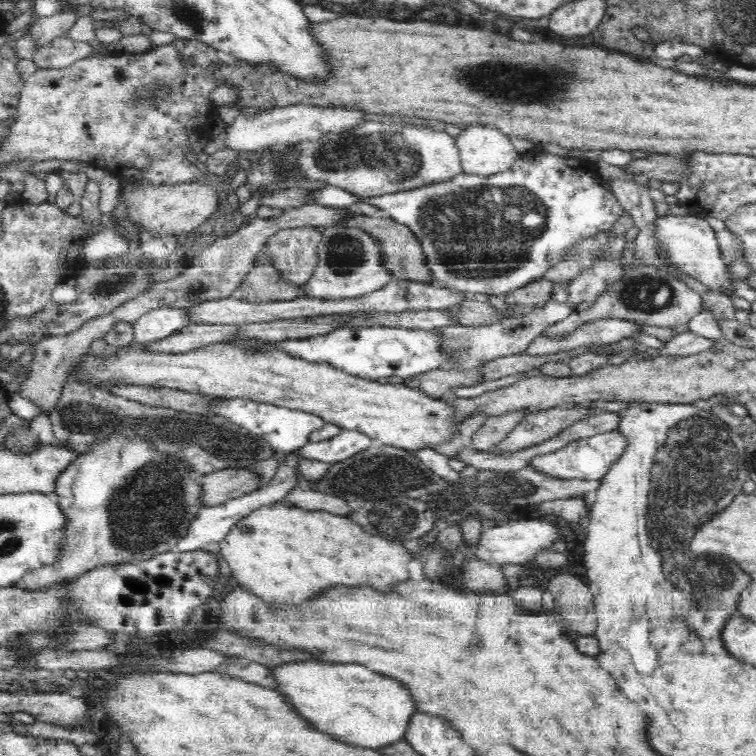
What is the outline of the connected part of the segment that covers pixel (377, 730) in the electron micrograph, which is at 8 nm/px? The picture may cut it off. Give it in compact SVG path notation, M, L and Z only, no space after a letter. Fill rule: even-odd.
M299 659L271 667L270 671L277 684L275 692L278 692L300 717L305 718L323 733L332 734L334 738L342 738L342 742L350 742L354 746L379 749L401 741L405 738L411 715L417 711L415 702L410 702L410 692L402 684L394 682L392 678L374 674L358 664Z

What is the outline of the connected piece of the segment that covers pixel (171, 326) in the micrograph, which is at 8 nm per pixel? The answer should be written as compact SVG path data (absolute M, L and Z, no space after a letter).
M163 307L140 316L133 324L136 344L164 340L182 328L193 326L191 314L182 307Z

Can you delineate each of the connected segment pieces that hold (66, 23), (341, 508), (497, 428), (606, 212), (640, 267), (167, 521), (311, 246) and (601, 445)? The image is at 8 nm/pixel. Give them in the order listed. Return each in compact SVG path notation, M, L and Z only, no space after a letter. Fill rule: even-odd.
M62 10L52 16L42 16L34 19L26 28L26 34L31 36L37 46L42 46L56 37L64 36L78 20L77 10Z
M301 478L301 481L283 499L286 503L309 508L311 511L330 511L332 514L339 515L348 515L350 512L354 512L354 508L348 505L348 501L310 487L306 478Z
M518 410L518 412L506 412L506 414L486 417L482 427L472 437L472 448L478 452L490 453L494 446L498 446L510 432L516 429L528 413L532 412Z
M540 150L538 154L530 156L530 158L518 157L514 164L501 173L496 173L490 176L482 176L479 174L461 173L450 180L444 182L436 182L432 185L422 186L420 188L406 190L404 192L385 194L379 197L365 197L365 202L376 206L384 215L393 218L396 222L406 225L415 237L418 239L419 245L422 247L424 261L428 269L430 269L431 276L434 280L442 282L442 284L454 291L475 295L476 293L483 293L487 295L504 295L511 291L522 289L528 286L530 282L542 279L548 268L552 268L554 264L562 262L566 258L566 250L572 248L572 244L582 242L584 238L590 238L594 234L608 231L611 226L625 213L623 206L619 200L598 184L598 178L592 172L582 170L580 166L572 164L578 158L572 158L570 154L566 156L552 156L552 153Z
M630 262L623 265L623 273L588 310L574 310L562 321L548 326L543 336L558 338L568 336L584 324L602 318L621 319L638 325L669 327L688 324L696 314L702 311L703 300L698 292L690 288L684 281L678 279L668 269L658 269L654 265L644 265L640 262Z
M120 434L97 438L86 452L78 456L58 475L55 482L55 496L64 516L63 540L56 549L56 556L50 564L43 564L29 570L12 584L24 590L44 590L48 586L66 586L76 578L104 566L116 564L138 564L158 554L176 550L178 542L188 532L204 503L201 494L204 487L190 472L190 467L178 457L164 455L144 437L126 439Z
M316 227L285 228L278 230L264 244L267 256L273 260L274 268L278 274L288 282L294 284L306 284L314 274L316 265L319 263L317 246L321 241L321 233Z
M609 431L596 434L596 436L590 438L574 440L574 442L570 442L568 446L552 452L552 454L534 456L534 458L530 460L530 464L526 467L532 467L532 469L536 469L538 472L562 479L601 479L608 472L610 466L613 466L620 460L621 455L624 454L625 449L628 448L628 444L628 439L622 435L620 431Z

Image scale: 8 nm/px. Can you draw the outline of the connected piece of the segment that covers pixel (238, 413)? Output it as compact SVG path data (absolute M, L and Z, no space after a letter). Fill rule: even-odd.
M208 397L210 407L214 409L214 414L220 416L233 424L242 426L250 433L262 437L276 454L281 457L286 456L286 452L292 450L300 450L302 446L309 444L310 436L318 430L322 429L325 422L323 418L304 412L303 410L290 410L282 407L275 407L271 404L247 401L245 398L215 398Z

